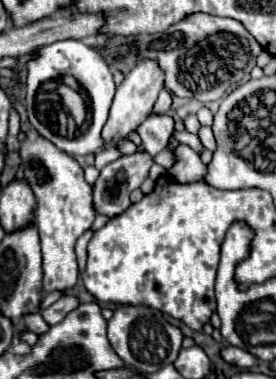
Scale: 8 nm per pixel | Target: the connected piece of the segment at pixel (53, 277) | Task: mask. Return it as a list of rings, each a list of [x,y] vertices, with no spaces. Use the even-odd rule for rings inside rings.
[[[25,138],[19,156],[25,166],[25,180],[29,182],[37,198],[35,226],[39,230],[43,252],[43,290],[65,292],[75,286],[79,278],[75,242],[83,232],[91,228],[97,216],[97,212],[93,210],[93,188],[85,182],[83,168],[79,166],[79,162],[57,146],[53,146],[53,142],[49,142],[47,138]],[[29,162],[37,162],[37,166],[29,166]],[[37,170],[45,170],[45,174],[49,174],[49,182],[45,182],[45,186],[37,186]]]

